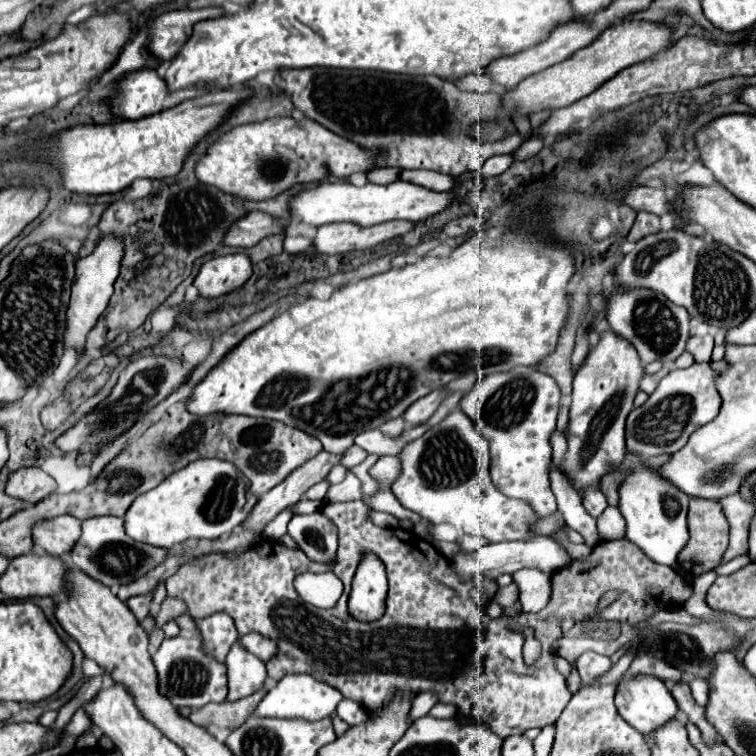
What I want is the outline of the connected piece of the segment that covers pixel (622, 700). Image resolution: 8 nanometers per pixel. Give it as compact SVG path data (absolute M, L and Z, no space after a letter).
M639 674L629 680L621 678L617 684L615 706L617 706L617 712L621 714L621 718L625 722L629 722L635 730L639 730L643 736L647 736L647 732L653 732L653 728L659 728L661 724L669 722L669 718L675 718L675 714L677 714L677 704L673 700L669 688L665 686L665 682L659 680L657 676L647 676L647 674Z

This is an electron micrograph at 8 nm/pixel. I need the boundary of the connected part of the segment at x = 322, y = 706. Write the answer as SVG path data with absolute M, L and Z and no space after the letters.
M293 674L285 676L281 682L271 688L261 704L257 706L257 716L273 716L273 718L305 718L305 720L321 720L335 714L337 704L343 700L343 694L337 692L333 686L315 680L309 674Z

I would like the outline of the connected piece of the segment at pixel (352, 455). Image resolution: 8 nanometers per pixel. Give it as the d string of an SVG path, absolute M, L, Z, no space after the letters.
M351 446L351 448L345 452L345 456L343 456L341 464L343 464L343 466L347 466L347 468L353 468L353 466L361 464L367 456L369 456L369 454L367 454L363 448L359 448L359 446Z

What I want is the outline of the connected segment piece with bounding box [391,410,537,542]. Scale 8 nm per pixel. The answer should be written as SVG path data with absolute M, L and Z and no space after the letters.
M453 410L443 422L409 442L399 454L402 470L391 491L401 506L429 522L449 522L459 532L483 536L491 542L527 540L537 514L523 500L503 496L489 476L489 444L473 428L465 412Z

